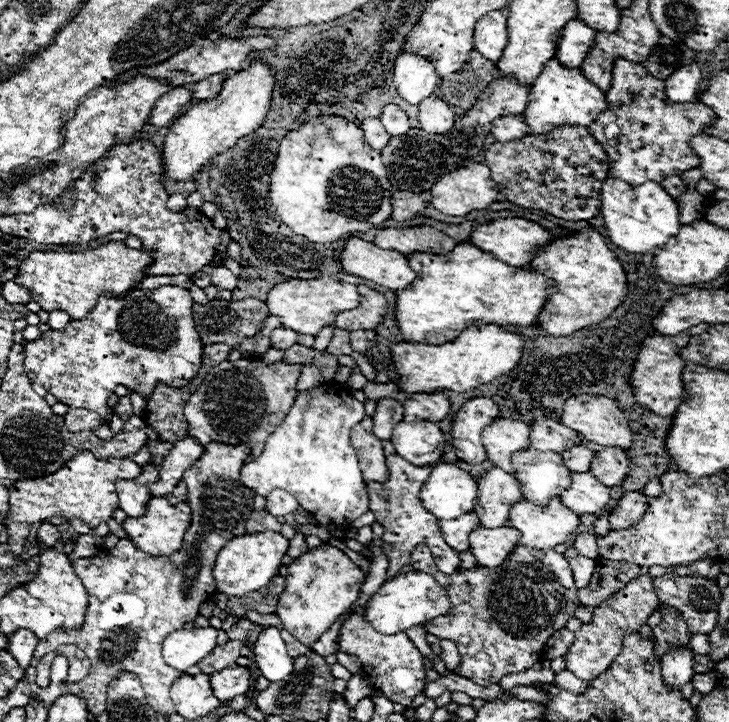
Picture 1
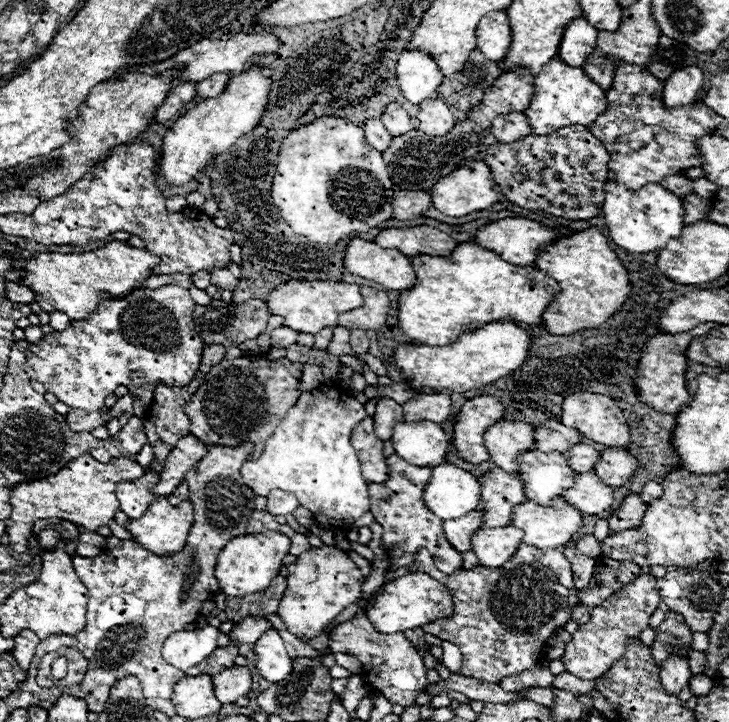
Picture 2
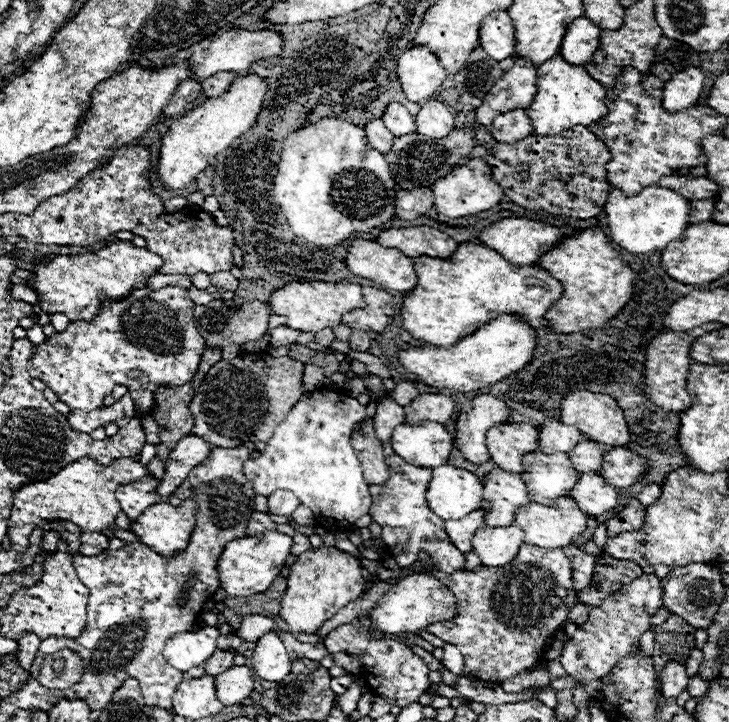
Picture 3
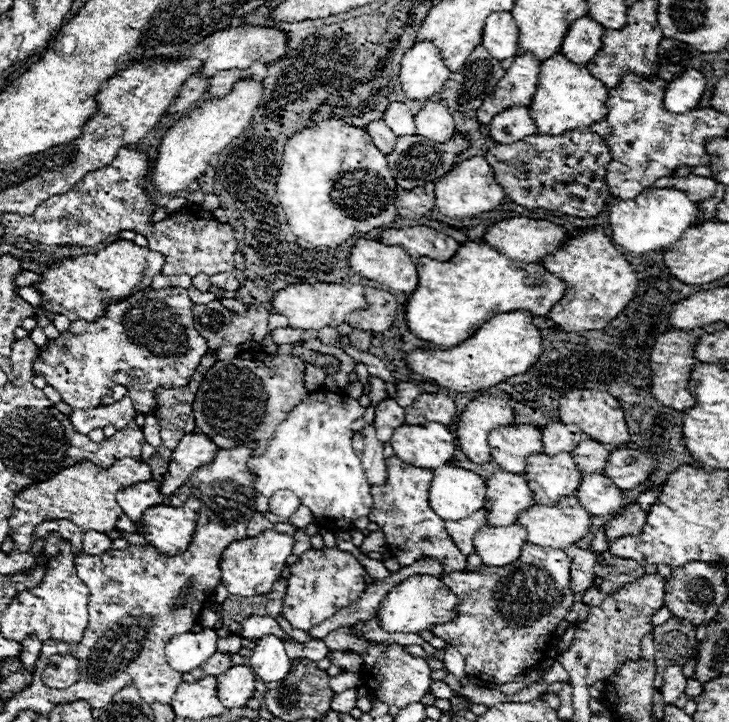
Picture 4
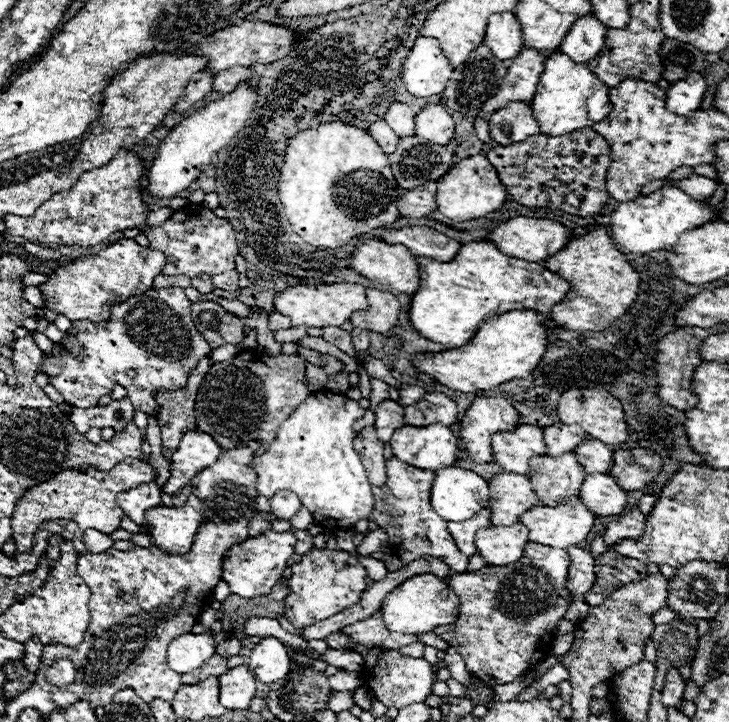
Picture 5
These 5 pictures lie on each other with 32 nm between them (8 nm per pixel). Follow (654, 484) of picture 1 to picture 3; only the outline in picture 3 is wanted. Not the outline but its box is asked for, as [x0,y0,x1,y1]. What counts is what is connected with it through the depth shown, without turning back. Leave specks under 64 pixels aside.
[638,484,662,508]

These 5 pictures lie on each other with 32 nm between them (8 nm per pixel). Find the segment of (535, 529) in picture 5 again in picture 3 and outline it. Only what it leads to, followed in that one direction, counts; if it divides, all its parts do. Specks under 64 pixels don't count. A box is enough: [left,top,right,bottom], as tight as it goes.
[514,498,588,548]

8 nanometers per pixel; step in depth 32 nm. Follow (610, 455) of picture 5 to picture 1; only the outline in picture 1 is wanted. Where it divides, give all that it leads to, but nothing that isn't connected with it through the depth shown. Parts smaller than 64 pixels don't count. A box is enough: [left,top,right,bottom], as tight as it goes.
[562,444,596,472]

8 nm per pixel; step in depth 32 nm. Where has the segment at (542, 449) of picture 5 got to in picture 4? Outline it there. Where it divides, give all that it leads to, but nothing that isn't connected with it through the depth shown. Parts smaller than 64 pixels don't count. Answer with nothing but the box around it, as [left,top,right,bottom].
[488,424,542,474]

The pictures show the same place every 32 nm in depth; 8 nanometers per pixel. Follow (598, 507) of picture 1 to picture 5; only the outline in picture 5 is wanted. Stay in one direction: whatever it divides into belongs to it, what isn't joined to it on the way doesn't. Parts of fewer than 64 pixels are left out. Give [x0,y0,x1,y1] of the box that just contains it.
[578,474,628,516]

